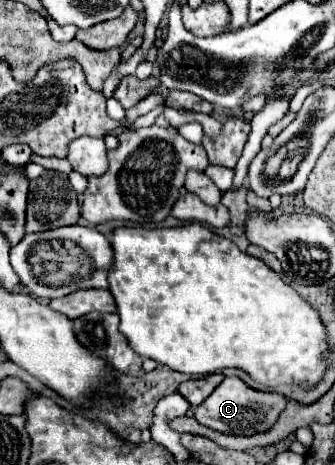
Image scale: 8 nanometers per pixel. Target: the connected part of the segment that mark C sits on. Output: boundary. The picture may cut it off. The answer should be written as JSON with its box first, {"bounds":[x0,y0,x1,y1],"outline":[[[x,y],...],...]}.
{"bounds":[194,376,288,436],"outline":[[[232,376],[232,378],[224,378],[222,384],[206,398],[206,402],[194,408],[194,418],[202,426],[208,426],[222,434],[254,436],[254,434],[262,434],[270,430],[286,404],[288,400],[284,394],[254,390],[246,382],[242,382],[238,376]]]}

